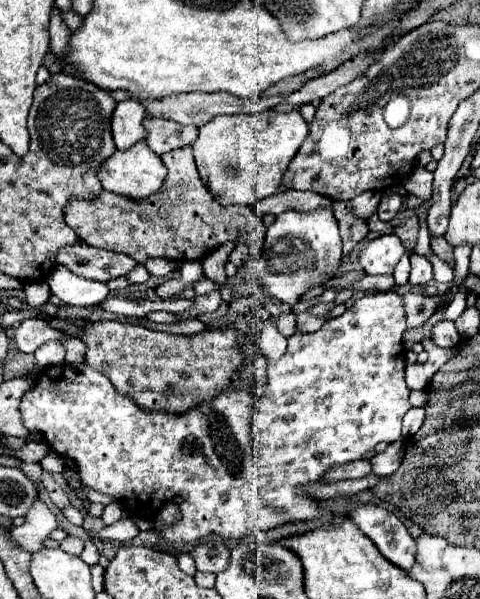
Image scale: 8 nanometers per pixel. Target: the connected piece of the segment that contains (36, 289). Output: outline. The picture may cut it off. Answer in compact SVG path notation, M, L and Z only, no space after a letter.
M32 280L32 282L24 282L22 286L25 301L34 308L41 307L46 303L51 295L51 290L44 280Z

